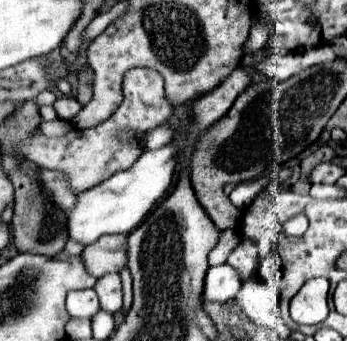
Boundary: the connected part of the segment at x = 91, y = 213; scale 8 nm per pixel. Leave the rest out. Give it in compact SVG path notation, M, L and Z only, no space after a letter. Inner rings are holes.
M170 142L158 150L144 152L134 162L132 168L110 176L108 180L86 192L80 192L76 196L74 208L66 212L68 240L80 244L92 244L104 234L130 234L152 210L152 206L168 194L174 180L176 156L178 156L178 148Z

